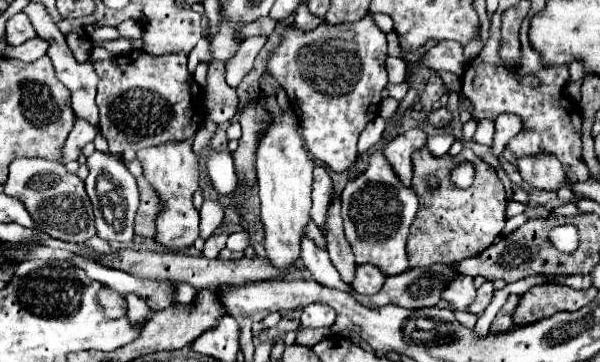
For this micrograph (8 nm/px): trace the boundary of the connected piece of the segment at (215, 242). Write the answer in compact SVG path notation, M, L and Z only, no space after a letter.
M223 231L223 235L219 235L219 237L211 237L209 241L205 241L205 247L203 247L201 255L207 257L207 259L217 257L219 251L225 247L225 241L227 241L227 233L225 233L225 231Z

